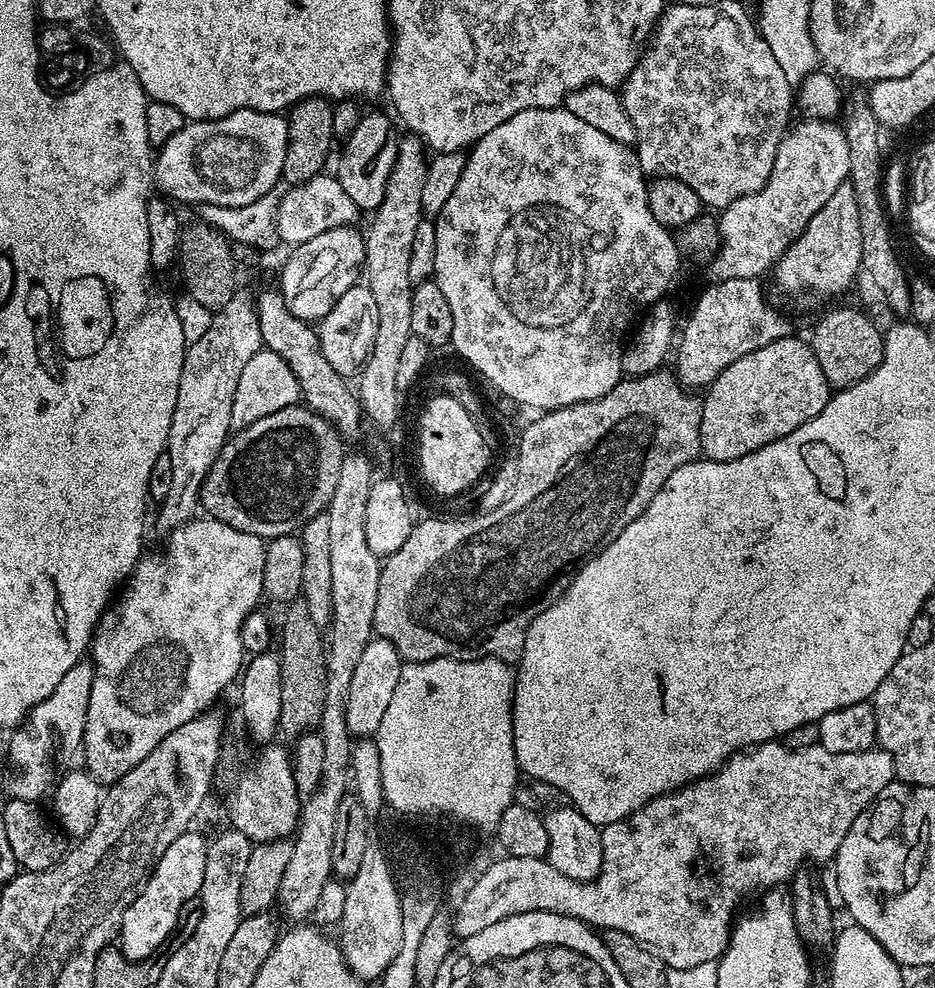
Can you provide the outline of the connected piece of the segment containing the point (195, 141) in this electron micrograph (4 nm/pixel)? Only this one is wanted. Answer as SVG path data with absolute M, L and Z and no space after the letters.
M243 108L242 110L234 110L230 114L226 114L217 120L193 120L185 123L182 130L178 130L178 134L174 134L174 138L170 138L170 142L159 145L158 155L154 160L154 184L157 189L167 199L173 202L181 200L184 204L193 204L199 206L206 203L213 203L214 206L222 206L223 208L251 208L260 200L272 187L277 183L281 183L284 175L284 163L286 162L286 146L288 145L288 122L283 115L274 112L259 112L258 110L250 110Z

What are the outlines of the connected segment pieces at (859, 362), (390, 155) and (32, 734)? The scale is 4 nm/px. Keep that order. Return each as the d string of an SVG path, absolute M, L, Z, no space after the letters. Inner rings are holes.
M836 308L828 312L812 328L810 343L822 374L833 389L849 388L866 378L878 365L884 353L884 336L864 312L856 308Z
M365 111L349 136L343 137L340 157L336 160L334 175L336 181L346 190L354 206L361 213L371 214L382 202L390 170L396 161L397 141L392 140L392 120L384 112Z
M91 659L77 660L70 670L66 670L66 674L62 674L62 682L54 686L54 694L50 694L50 698L42 698L42 702L28 712L23 724L11 733L13 736L8 744L8 756L16 767L16 776L8 780L7 795L11 799L40 802L44 795L45 799L61 773L71 765L68 763L75 756L77 759L84 742L92 669Z

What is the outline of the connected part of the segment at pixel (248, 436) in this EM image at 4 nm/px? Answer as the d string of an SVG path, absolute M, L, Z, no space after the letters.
M299 403L278 410L266 418L258 418L250 426L233 431L222 446L210 474L200 487L200 502L211 519L220 520L234 530L259 536L267 542L276 536L293 535L305 521L327 509L334 489L338 486L338 474L346 455L345 437L326 418Z

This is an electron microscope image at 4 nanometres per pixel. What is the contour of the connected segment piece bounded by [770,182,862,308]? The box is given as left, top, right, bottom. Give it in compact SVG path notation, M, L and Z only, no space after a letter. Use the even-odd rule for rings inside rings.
M845 182L830 194L830 202L810 218L810 222L802 230L802 234L787 250L782 253L771 269L770 277L776 283L776 288L784 296L793 296L800 308L812 308L831 296L836 296L844 291L855 278L856 272L861 271L860 259L862 258L862 226L860 225L860 211L858 210L858 198L854 198L854 190L851 183Z

